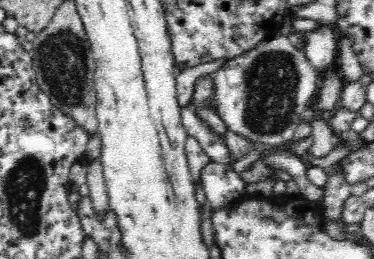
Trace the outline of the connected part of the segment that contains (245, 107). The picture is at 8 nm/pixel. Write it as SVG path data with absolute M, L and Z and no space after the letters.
M278 32L260 41L252 50L227 59L212 77L218 115L226 127L249 141L265 142L272 147L294 138L298 124L303 121L300 114L309 106L310 98L317 94L320 85L304 53Z

